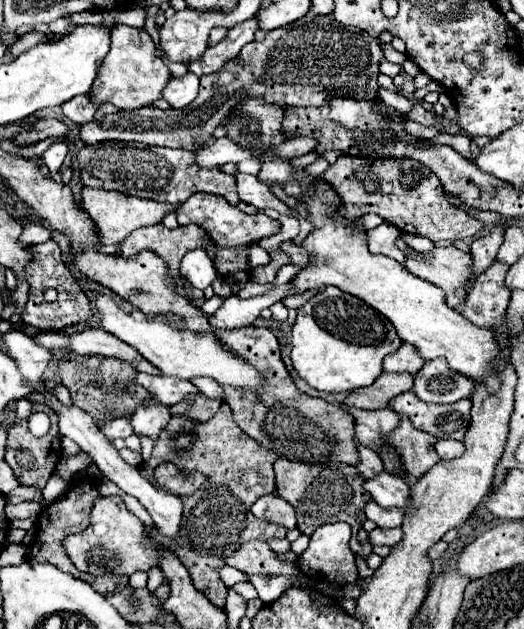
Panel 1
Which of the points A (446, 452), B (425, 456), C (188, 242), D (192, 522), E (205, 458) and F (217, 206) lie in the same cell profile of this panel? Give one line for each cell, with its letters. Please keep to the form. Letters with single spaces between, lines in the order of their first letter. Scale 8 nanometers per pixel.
A
B
C
D E
F

